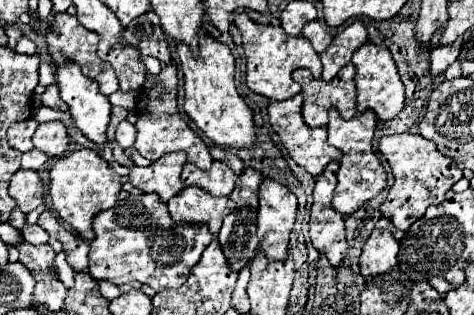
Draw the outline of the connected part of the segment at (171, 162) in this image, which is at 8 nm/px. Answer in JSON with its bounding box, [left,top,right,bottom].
[130,152,186,202]

